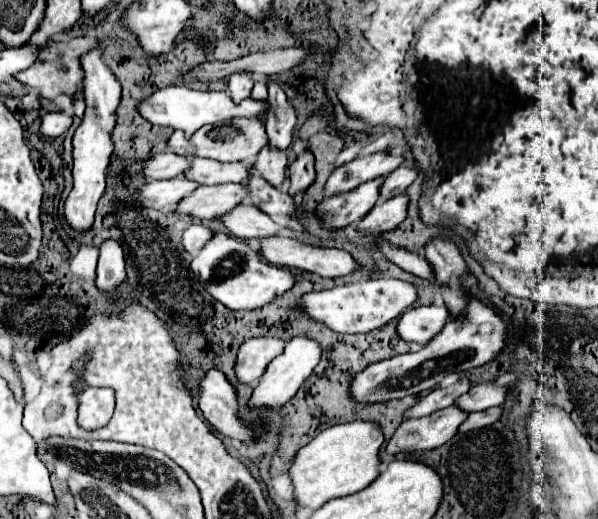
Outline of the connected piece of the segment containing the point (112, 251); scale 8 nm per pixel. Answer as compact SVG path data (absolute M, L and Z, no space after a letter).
M105 240L101 244L97 266L97 288L105 294L115 292L125 280L125 252L119 242Z

